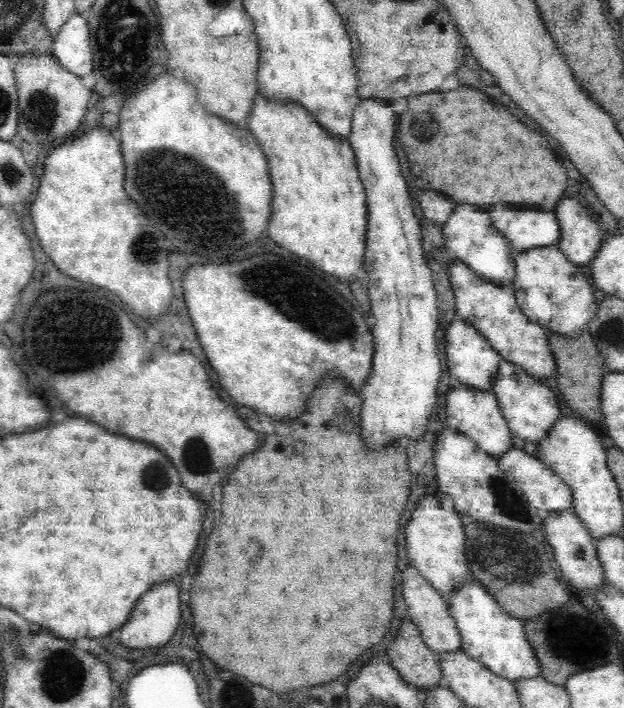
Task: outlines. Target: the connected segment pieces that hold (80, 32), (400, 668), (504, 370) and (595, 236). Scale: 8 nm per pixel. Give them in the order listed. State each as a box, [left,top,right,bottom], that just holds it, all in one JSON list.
[[54,12,93,77],[386,618,442,687],[491,357,560,445],[554,198,604,265]]

